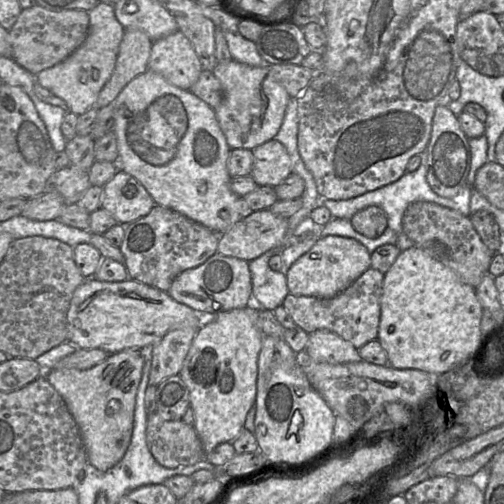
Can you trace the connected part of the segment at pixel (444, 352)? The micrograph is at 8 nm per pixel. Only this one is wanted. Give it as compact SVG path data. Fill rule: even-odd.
M413 246L400 252L385 273L380 297L380 323L377 340L388 356L388 364L397 369L419 369L441 375L465 362L475 363L484 338L480 329L483 307L475 288L425 250Z

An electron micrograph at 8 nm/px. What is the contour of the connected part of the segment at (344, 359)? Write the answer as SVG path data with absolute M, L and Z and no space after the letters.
M321 329L308 334L306 353L317 363L343 364L362 360L359 349L335 332Z

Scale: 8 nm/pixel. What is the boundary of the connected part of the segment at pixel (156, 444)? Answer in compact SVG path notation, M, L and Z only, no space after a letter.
M158 412L148 414L146 441L155 460L166 468L194 465L205 458L193 426L182 420L164 420Z

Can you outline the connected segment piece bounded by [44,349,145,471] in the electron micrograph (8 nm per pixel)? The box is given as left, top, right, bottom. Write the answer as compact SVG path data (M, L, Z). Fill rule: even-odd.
M126 349L109 354L103 362L87 370L52 368L44 372L79 427L88 462L100 471L107 471L120 462L130 445L136 394L145 363L144 351Z

